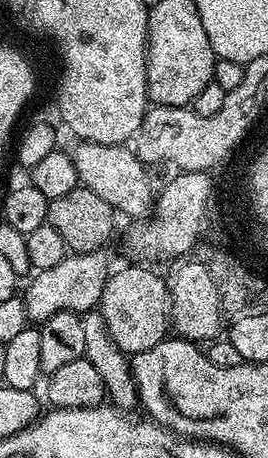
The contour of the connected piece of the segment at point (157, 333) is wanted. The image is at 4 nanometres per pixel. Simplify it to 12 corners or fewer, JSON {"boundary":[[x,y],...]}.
{"boundary":[[113,270],[99,312],[129,356],[170,331],[167,282]]}

